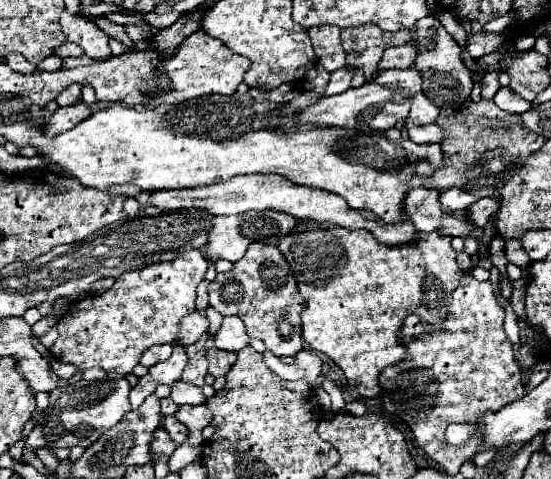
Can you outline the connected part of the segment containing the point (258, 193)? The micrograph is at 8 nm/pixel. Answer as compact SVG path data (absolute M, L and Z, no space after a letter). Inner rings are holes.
M250 174L250 176L236 176L230 182L214 184L214 186L198 186L198 188L176 188L176 190L156 190L150 198L152 206L164 208L164 210L178 210L178 208L202 208L208 210L214 216L230 216L230 214L242 214L248 210L278 210L286 212L298 220L312 218L314 222L330 222L338 224L348 230L366 228L374 234L374 238L386 246L402 246L416 240L418 230L414 230L412 222L404 224L386 224L382 218L374 218L370 210L354 210L346 206L344 198L338 198L338 194L330 194L326 190L314 190L308 186L294 186L292 182L286 182L286 178L278 178L278 174Z

